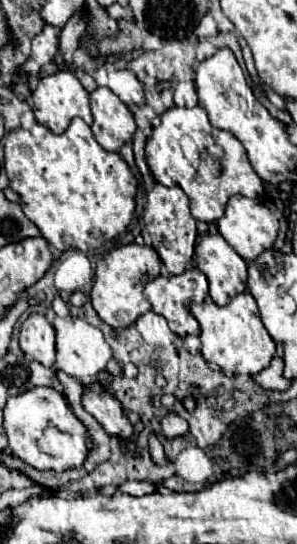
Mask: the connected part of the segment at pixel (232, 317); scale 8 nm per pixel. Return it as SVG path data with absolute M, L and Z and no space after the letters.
M239 293L225 307L215 305L207 297L199 305L193 303L191 313L201 325L201 355L207 361L221 367L225 373L233 373L233 375L249 373L249 375L255 375L255 373L263 371L269 365L269 361L273 359L275 341L265 331L261 319L259 319L257 303L255 303L251 293Z

